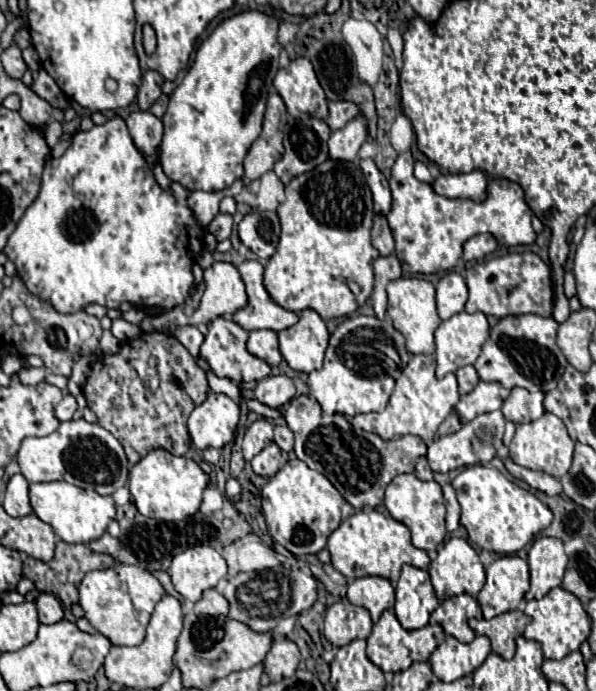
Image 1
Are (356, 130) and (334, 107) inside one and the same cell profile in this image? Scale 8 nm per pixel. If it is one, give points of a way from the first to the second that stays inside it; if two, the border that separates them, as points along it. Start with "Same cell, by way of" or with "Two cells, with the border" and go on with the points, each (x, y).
Two cells, with the border (331, 131), (340, 130), (341, 128), (343, 128), (343, 126), (345, 126), (345, 124), (347, 124), (347, 122), (354, 120), (359, 115)

